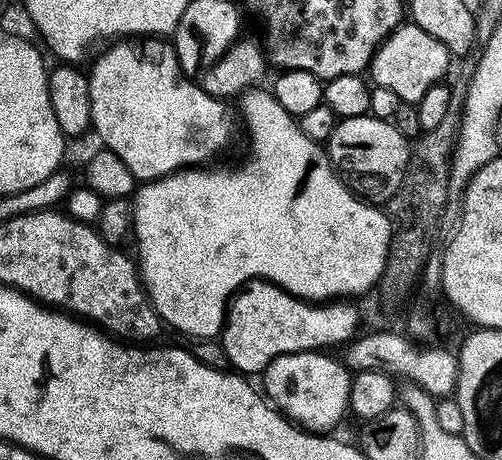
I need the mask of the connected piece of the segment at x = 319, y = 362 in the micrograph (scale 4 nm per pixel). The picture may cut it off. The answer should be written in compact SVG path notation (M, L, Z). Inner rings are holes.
M323 351L282 354L261 374L262 388L275 408L308 431L334 430L331 428L349 413L352 374L342 360L334 361L326 355Z

